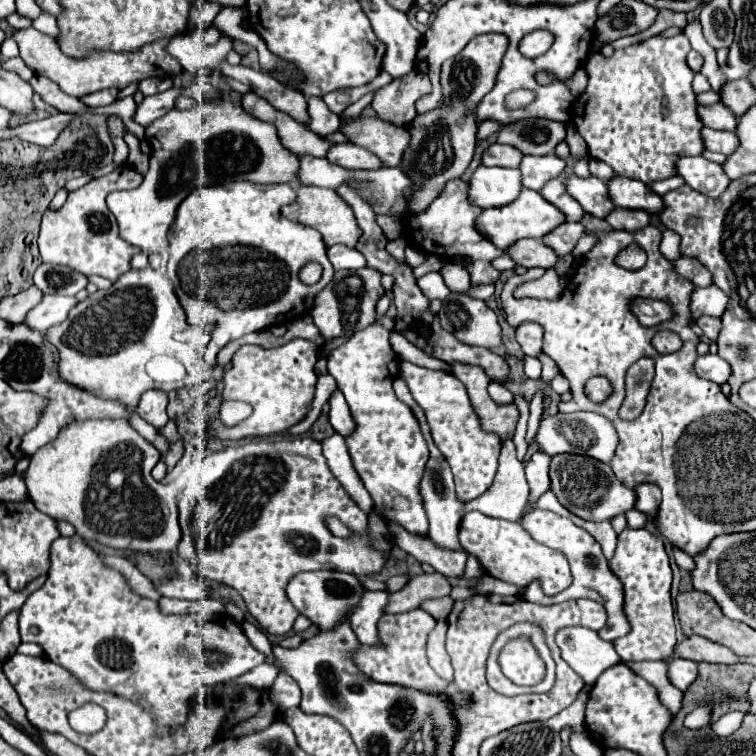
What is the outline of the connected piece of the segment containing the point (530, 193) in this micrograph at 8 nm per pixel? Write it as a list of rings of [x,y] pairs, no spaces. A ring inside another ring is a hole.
[[[524,188],[520,192],[520,198],[516,202],[502,206],[502,208],[488,208],[482,212],[480,220],[476,220],[476,228],[500,250],[508,250],[516,240],[520,238],[542,238],[548,232],[552,232],[556,226],[566,222],[564,212],[560,212],[556,206],[546,202],[538,192]]]

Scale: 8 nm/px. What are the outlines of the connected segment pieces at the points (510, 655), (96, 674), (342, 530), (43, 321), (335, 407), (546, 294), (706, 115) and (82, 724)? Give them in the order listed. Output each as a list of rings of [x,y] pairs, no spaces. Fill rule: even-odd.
[[[522,638],[504,648],[504,654],[500,654],[500,666],[514,684],[532,686],[544,678],[542,658]]]
[[[78,534],[72,538],[64,538],[60,536],[54,544],[52,544],[52,558],[50,558],[50,570],[48,570],[48,578],[44,582],[42,588],[38,588],[36,592],[32,592],[28,596],[28,600],[24,602],[24,606],[20,608],[20,638],[30,638],[34,644],[40,644],[46,652],[46,656],[64,666],[66,670],[72,670],[72,674],[76,674],[76,678],[80,678],[90,690],[114,690],[116,694],[124,694],[126,698],[136,698],[136,702],[144,702],[144,706],[148,706],[148,710],[156,710],[156,720],[162,726],[176,726],[180,722],[184,722],[184,714],[188,714],[188,704],[190,700],[196,700],[198,694],[204,690],[206,694],[210,694],[214,690],[214,686],[218,682],[230,680],[230,678],[238,678],[242,674],[246,674],[250,668],[256,668],[258,664],[262,664],[264,654],[258,652],[254,646],[250,646],[248,638],[244,636],[242,628],[228,616],[228,614],[164,614],[160,610],[160,606],[154,600],[142,598],[136,592],[132,592],[130,584],[126,582],[126,578],[104,564],[102,554],[98,554],[96,550],[92,550]],[[218,652],[222,654],[222,660],[218,662],[210,662],[210,654]]]
[[[326,516],[324,522],[326,522],[328,530],[330,530],[334,536],[338,536],[338,538],[350,538],[350,536],[354,534],[346,524],[342,524],[342,522],[340,522],[338,518],[334,518],[334,516]]]
[[[44,296],[40,306],[36,306],[32,312],[28,312],[26,326],[32,326],[32,330],[46,332],[48,328],[64,322],[68,318],[68,312],[78,304],[74,296]]]
[[[336,390],[334,394],[332,394],[332,398],[330,398],[330,412],[328,412],[328,416],[330,416],[330,424],[332,424],[332,428],[340,434],[340,436],[350,436],[356,428],[356,422],[354,422],[354,418],[352,418],[352,414],[350,414],[350,408],[348,408],[348,404],[346,404],[346,400],[344,400],[344,396],[342,396],[342,392],[340,390]]]
[[[554,268],[546,270],[546,274],[538,280],[532,280],[532,282],[524,282],[514,292],[514,296],[517,299],[521,298],[548,298],[548,300],[554,300],[558,298],[562,292],[562,286],[558,282],[558,274]]]
[[[718,102],[712,106],[698,106],[698,114],[700,114],[700,120],[704,122],[704,126],[714,128],[714,130],[734,132],[738,126],[736,114],[724,102]]]
[[[86,703],[69,714],[69,724],[77,732],[94,734],[106,723],[105,710],[94,703]]]

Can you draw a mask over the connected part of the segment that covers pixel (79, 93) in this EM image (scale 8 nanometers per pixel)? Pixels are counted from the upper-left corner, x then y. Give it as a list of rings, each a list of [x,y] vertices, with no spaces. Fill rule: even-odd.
[[[32,26],[18,30],[14,34],[14,40],[20,46],[20,56],[26,62],[30,62],[30,68],[36,74],[50,78],[52,82],[56,82],[60,86],[62,92],[66,92],[68,96],[74,96],[74,98],[82,98],[86,94],[92,94],[92,92],[98,92],[98,90],[104,90],[104,88],[122,90],[134,80],[176,76],[182,70],[178,66],[178,62],[174,58],[168,58],[168,54],[164,52],[164,44],[168,44],[166,38],[156,40],[156,42],[152,42],[152,44],[148,44],[148,46],[144,46],[136,52],[124,52],[124,54],[94,52],[90,58],[84,58],[84,60],[68,58],[66,54],[62,54],[62,50],[58,48],[58,44],[52,36],[46,36]]]

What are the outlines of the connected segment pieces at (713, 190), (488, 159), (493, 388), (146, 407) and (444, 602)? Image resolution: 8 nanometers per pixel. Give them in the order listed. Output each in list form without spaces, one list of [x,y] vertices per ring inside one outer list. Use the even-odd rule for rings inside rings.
[[[704,156],[680,158],[680,166],[676,168],[680,170],[678,176],[682,176],[690,188],[712,198],[718,198],[730,184],[730,178],[724,174],[724,168],[716,162],[706,160]]]
[[[492,144],[482,158],[484,166],[502,166],[502,168],[518,168],[524,154],[514,146],[504,144]]]
[[[490,382],[488,394],[490,394],[498,404],[510,404],[510,402],[512,402],[512,392],[510,392],[506,386],[498,384],[498,382]]]
[[[148,390],[140,396],[134,412],[152,426],[164,428],[164,424],[170,420],[166,414],[166,406],[168,406],[168,394],[164,390]]]
[[[446,596],[446,598],[436,598],[436,600],[426,600],[420,608],[426,610],[436,620],[446,620],[452,610],[452,598]]]

